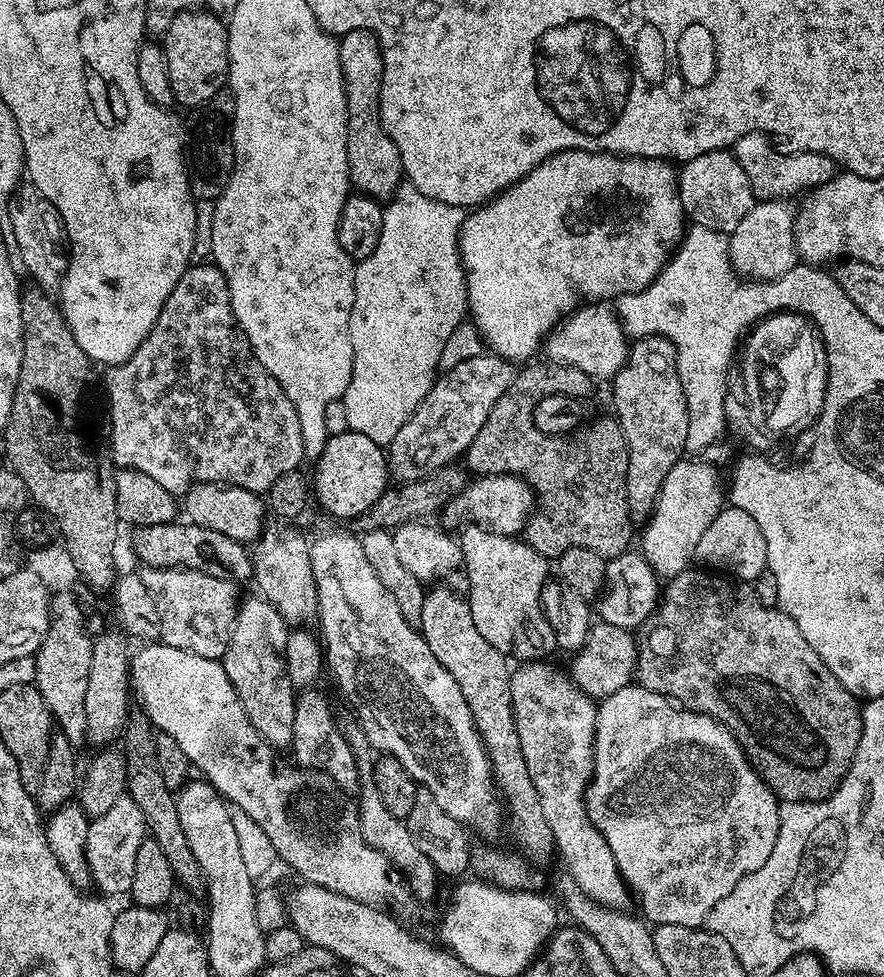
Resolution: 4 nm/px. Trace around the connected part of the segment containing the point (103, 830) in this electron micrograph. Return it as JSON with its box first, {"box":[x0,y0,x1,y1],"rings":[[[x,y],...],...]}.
{"box":[84,794,148,897],"rings":[[[126,794],[120,796],[106,814],[89,819],[84,857],[88,863],[91,883],[94,888],[96,884],[97,893],[105,892],[100,893],[105,897],[127,897],[131,893],[134,882],[134,858],[138,858],[138,846],[142,846],[147,836],[148,827],[142,818],[142,810],[138,810],[134,798]]]}

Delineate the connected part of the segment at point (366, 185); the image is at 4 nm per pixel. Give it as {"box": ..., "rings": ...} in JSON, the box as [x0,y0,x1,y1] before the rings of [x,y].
{"box":[338,28,405,202],"rings":[[[355,28],[343,33],[338,40],[340,46],[340,65],[344,75],[344,89],[348,95],[348,178],[351,187],[357,193],[373,196],[375,200],[387,202],[396,195],[405,179],[402,158],[398,146],[386,134],[380,121],[380,87],[384,73],[384,51],[380,49],[380,40],[368,28]]]}

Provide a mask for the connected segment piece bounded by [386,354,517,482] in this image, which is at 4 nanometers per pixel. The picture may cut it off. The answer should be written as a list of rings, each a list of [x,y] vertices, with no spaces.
[[[483,354],[468,358],[449,372],[438,375],[413,416],[386,446],[389,473],[400,482],[422,480],[442,466],[459,461],[474,438],[478,438],[478,430],[486,426],[490,410],[494,410],[498,398],[506,394],[516,374],[513,361],[495,354]]]

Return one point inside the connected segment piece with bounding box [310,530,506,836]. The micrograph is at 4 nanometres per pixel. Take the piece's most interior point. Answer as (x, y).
(408, 705)

